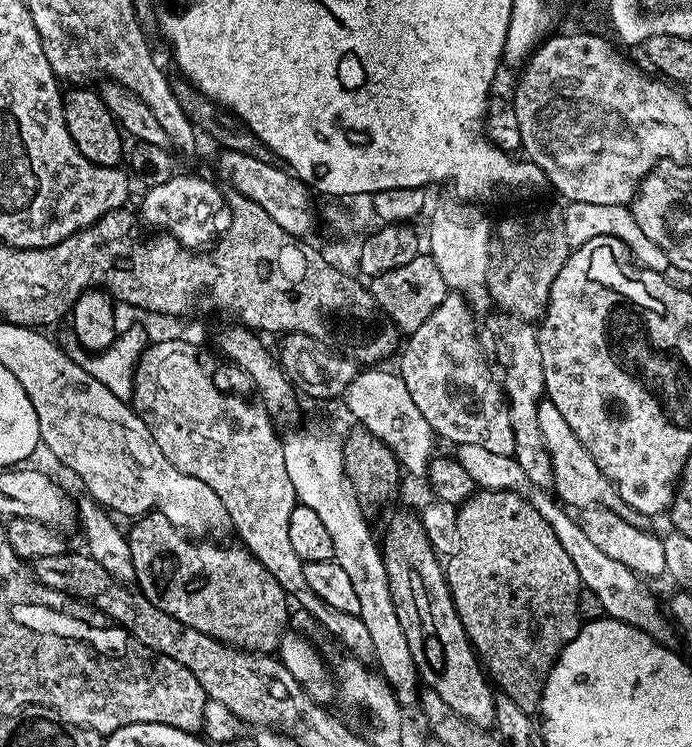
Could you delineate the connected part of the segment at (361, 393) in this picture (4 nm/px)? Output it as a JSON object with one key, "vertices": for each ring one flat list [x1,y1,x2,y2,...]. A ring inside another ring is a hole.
{"vertices":[[372,366,367,370,357,371,356,377,344,391,342,404,348,407,359,427,370,430,382,442,392,447,392,453,400,460,400,467,412,476,427,477,428,462,434,455,432,440,434,433,430,422,422,418,422,410,414,406,414,398,410,398,410,390,406,390,406,382,395,371,383,372,383,367]]}

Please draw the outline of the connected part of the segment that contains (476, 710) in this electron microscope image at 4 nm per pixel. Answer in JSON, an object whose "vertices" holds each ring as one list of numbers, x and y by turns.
{"vertices":[[415,511,389,514,384,524,382,551,394,610,398,610,398,622,402,622,402,634,410,646,416,674,423,687,438,694,470,723,491,729,496,719,493,685,456,613,445,565,430,546,430,538,426,538,426,530]]}

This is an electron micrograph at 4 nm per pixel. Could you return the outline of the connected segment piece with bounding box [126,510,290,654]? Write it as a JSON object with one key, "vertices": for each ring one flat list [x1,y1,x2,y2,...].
{"vertices":[[153,510,144,513,143,516,131,521,132,529,127,529,128,545,130,546,130,554,134,562,134,574,136,575,135,583,138,585,139,591,143,592,145,598,154,606,158,606,158,610,166,610,166,614,170,614,170,618,178,618,178,622,182,622,186,626,194,626,194,630,198,630,202,634,210,634,215,640,220,640,224,644,233,644,236,648,243,648,245,652,262,652,272,654,277,651,280,646,280,638,286,632,284,623,289,623,290,608,288,612,288,604,290,605,290,597,288,593,282,590,282,586,278,586,278,582,274,578,274,574,270,574,270,570,266,570,266,566,262,566,262,562,258,562,252,557,252,553,243,546,235,546,236,548,223,548,220,544,195,544,163,511]]}

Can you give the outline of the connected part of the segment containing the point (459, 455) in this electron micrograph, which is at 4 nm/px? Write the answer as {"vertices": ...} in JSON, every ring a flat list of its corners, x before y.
{"vertices":[[469,444,459,445,454,455,458,462,462,462,462,467,470,473,470,478,474,478,477,489,489,492,516,492,519,496,526,497,530,506,534,506,534,510,542,514,542,518,554,530,558,542,562,542,562,550,570,554,570,562,574,562,574,570,578,570,581,585,587,591,588,588,592,591,592,596,600,603,600,608,604,611,601,613,605,617,640,628,646,635,658,641,671,641,672,632,674,633,673,625,662,604,652,597,651,590,644,585,647,583,626,566,622,566,622,562,614,562,614,558,602,554,602,550,598,550,598,546,594,546,594,542,586,538,586,530,582,530,579,519,559,499,556,499,548,488,540,488,534,482,530,482,526,470,518,466,515,455,493,454,482,446]]}

